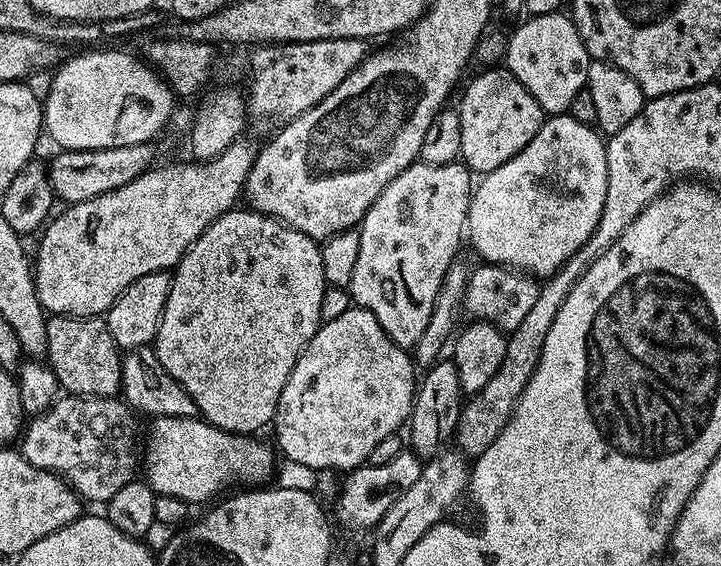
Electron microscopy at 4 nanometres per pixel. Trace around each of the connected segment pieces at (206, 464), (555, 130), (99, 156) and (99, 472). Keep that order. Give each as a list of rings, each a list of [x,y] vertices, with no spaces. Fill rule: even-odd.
[[[159,416],[150,424],[142,442],[142,474],[157,495],[176,497],[195,505],[211,496],[219,497],[223,488],[236,490],[243,486],[252,490],[271,481],[268,479],[272,476],[273,449],[256,440],[260,438],[224,432],[197,417]]]
[[[552,114],[541,123],[540,129],[526,142],[526,146],[514,158],[510,158],[502,166],[498,166],[493,172],[487,173],[484,180],[472,189],[472,201],[468,204],[468,223],[466,225],[467,243],[472,243],[472,248],[481,257],[481,261],[503,266],[509,270],[519,270],[524,274],[531,274],[536,278],[547,278],[566,263],[575,252],[588,241],[594,234],[598,222],[602,218],[602,206],[606,202],[606,144],[601,133],[591,123],[583,124],[575,120],[572,114]]]
[[[151,143],[135,144],[134,146],[118,146],[106,150],[90,150],[89,152],[65,151],[50,164],[50,180],[53,185],[64,184],[61,196],[69,205],[81,204],[90,198],[100,197],[110,190],[116,190],[128,182],[134,182],[142,173],[153,167]]]
[[[71,394],[61,395],[48,411],[35,417],[35,419],[27,425],[26,431],[22,436],[22,445],[24,444],[24,448],[22,447],[22,455],[24,459],[29,460],[35,468],[41,468],[47,472],[54,472],[57,476],[63,478],[85,501],[93,500],[94,503],[100,504],[100,506],[107,505],[108,500],[114,498],[114,494],[118,494],[118,490],[122,490],[122,486],[129,484],[138,472],[138,438],[136,442],[136,432],[132,429],[132,420],[128,417],[128,414],[130,415],[128,404],[116,398],[89,398]]]

